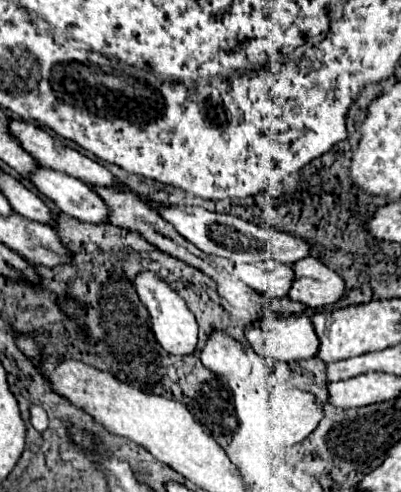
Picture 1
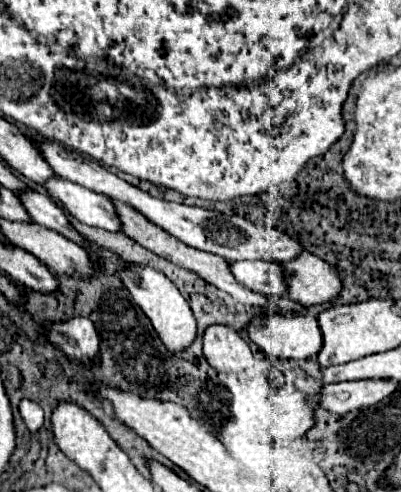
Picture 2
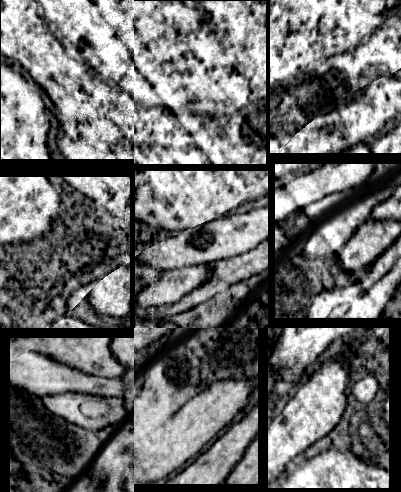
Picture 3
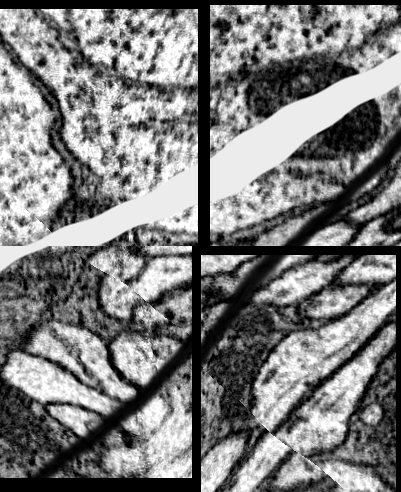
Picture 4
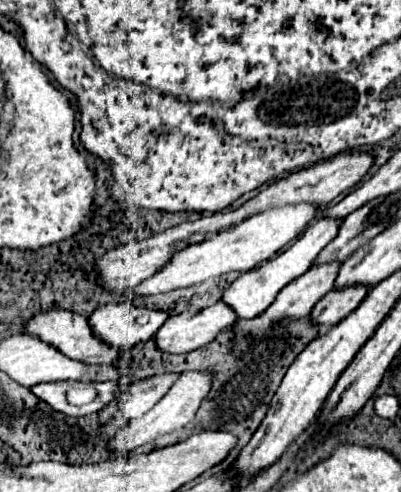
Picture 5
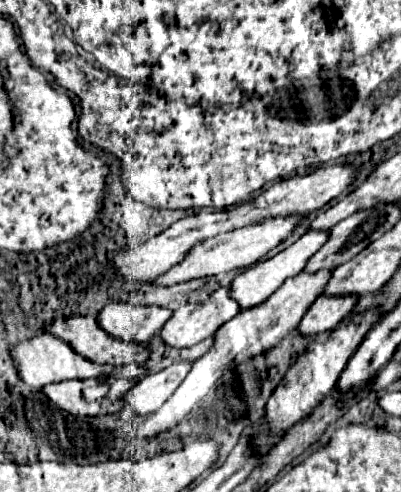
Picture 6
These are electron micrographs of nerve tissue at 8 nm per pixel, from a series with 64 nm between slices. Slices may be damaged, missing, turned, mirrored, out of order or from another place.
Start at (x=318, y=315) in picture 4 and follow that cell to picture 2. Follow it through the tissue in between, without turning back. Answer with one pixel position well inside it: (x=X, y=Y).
(x=18, y=265)

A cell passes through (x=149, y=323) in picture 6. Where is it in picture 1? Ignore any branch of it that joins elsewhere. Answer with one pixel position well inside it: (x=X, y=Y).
(x=291, y=337)

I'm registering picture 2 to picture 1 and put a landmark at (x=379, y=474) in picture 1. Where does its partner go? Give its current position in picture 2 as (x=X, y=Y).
(x=384, y=472)

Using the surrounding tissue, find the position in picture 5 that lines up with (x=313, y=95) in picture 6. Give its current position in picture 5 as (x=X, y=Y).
(x=314, y=98)

